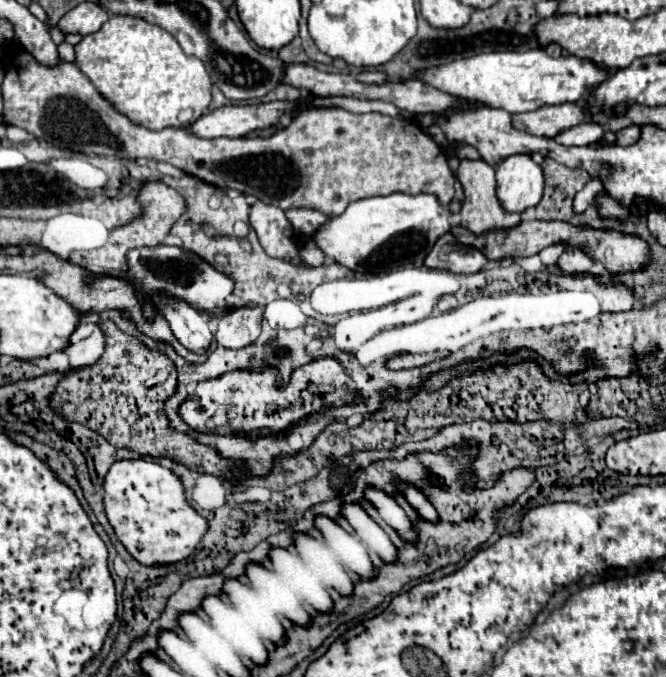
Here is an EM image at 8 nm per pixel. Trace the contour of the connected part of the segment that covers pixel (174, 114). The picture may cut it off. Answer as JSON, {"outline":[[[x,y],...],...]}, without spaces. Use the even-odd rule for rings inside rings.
{"outline":[[[110,16],[98,32],[84,36],[76,46],[76,66],[118,112],[150,130],[162,130],[168,126],[186,128],[208,110],[212,100],[212,80],[204,64],[196,56],[184,54],[176,38],[164,28],[136,16]]]}

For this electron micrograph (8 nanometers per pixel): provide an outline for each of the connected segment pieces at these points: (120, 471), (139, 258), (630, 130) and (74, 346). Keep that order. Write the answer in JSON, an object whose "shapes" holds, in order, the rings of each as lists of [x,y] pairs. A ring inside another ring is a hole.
{"shapes":[[[[146,458],[116,460],[104,478],[104,506],[108,522],[132,558],[144,566],[186,560],[208,530],[208,520],[190,506],[184,494],[184,484],[178,478],[180,476],[172,470]],[[164,502],[170,502],[168,510],[176,510],[176,518],[164,518]]],[[[156,246],[156,250],[132,250],[128,254],[128,274],[148,288],[152,296],[160,294],[160,290],[168,290],[168,294],[176,294],[176,298],[184,298],[190,306],[202,310],[204,314],[226,314],[226,296],[230,296],[234,282],[216,272],[208,262],[204,262],[194,252],[176,246]]],[[[628,126],[628,128],[620,130],[616,144],[618,144],[618,146],[632,146],[632,144],[640,138],[640,132],[642,132],[640,126]]],[[[88,322],[82,324],[74,330],[72,334],[72,342],[68,346],[68,350],[64,350],[70,356],[70,366],[78,368],[78,366],[92,366],[92,362],[96,362],[106,346],[106,336],[100,330],[98,324]]]]}

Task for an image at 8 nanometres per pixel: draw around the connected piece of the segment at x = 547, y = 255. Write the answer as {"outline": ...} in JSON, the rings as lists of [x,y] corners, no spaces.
{"outline":[[[560,242],[560,244],[552,244],[552,246],[544,248],[544,250],[540,252],[542,262],[544,262],[544,264],[554,264],[554,262],[558,260],[558,256],[564,252],[564,248],[566,248],[564,242]]]}

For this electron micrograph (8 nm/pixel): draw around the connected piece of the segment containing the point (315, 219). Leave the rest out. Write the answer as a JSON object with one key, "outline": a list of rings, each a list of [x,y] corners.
{"outline":[[[290,208],[286,210],[286,218],[292,224],[292,228],[304,236],[312,236],[320,226],[320,222],[328,220],[328,216],[310,208]]]}

